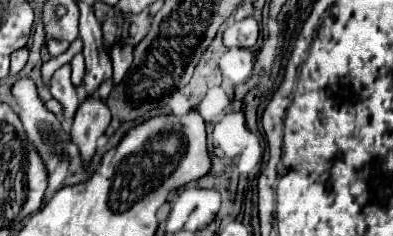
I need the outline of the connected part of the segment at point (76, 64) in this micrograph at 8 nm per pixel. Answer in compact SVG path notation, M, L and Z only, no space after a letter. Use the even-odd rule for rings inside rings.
M77 54L73 60L71 60L71 66L73 66L73 84L77 86L77 93L80 100L84 100L86 92L83 88L83 78L85 78L85 60L83 60L83 54Z

